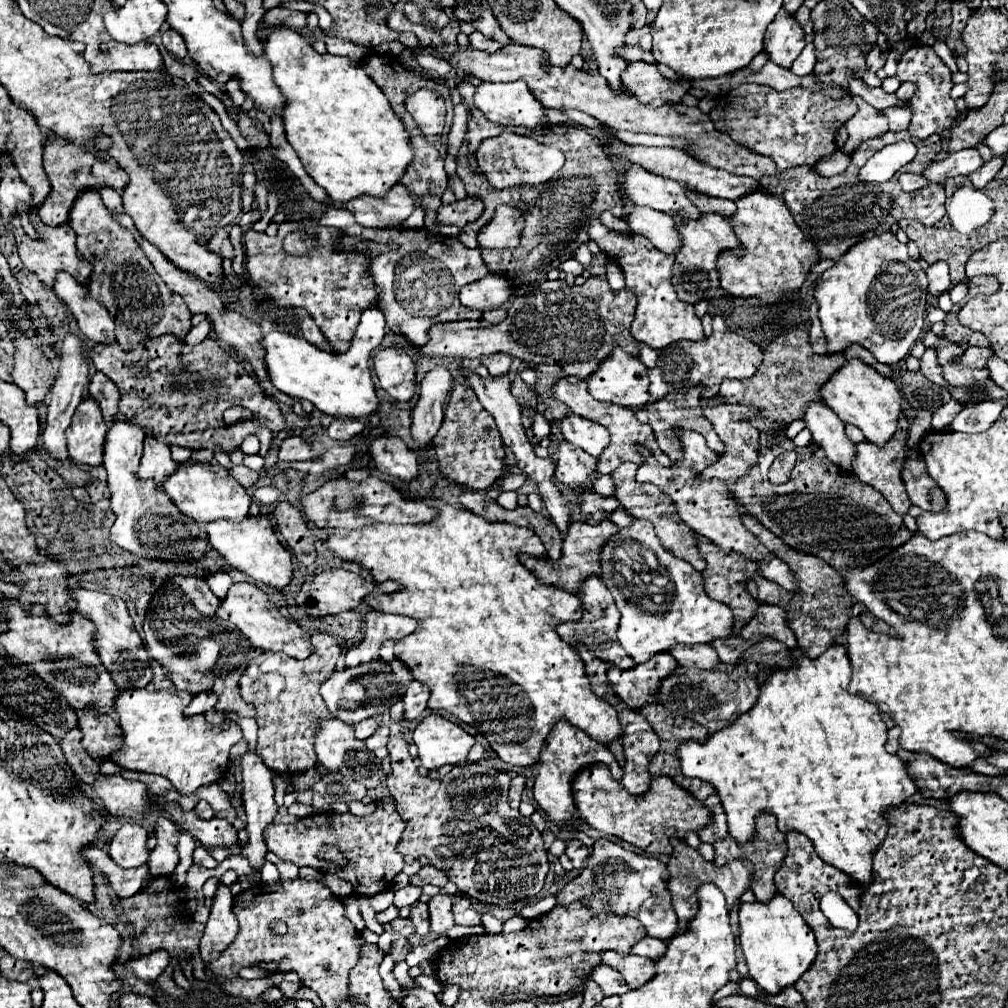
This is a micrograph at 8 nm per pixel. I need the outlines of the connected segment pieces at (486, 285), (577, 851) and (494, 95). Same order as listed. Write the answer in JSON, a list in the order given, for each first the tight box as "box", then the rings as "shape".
[{"box":[459,273,515,311],"shape":[[[487,273],[483,279],[465,285],[459,291],[459,299],[469,309],[489,311],[503,305],[513,293],[515,293],[515,287],[509,287],[509,283],[501,279],[501,275]]]},{"box":[565,839,589,869],"shape":[[[571,839],[571,841],[567,843],[565,855],[571,859],[571,863],[573,863],[575,869],[581,869],[581,867],[585,865],[585,859],[589,857],[589,847],[585,847],[585,845],[583,845],[581,841],[577,841],[577,839]]]},{"box":[475,81,543,129],"shape":[[[521,81],[481,83],[475,91],[475,107],[485,117],[503,127],[525,125],[529,129],[543,125],[543,105]]]}]

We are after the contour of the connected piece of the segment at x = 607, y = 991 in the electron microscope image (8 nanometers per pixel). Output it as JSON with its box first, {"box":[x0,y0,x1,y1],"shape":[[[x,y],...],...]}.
{"box":[589,963,629,995],"shape":[[[599,963],[597,967],[593,967],[593,971],[589,973],[589,979],[601,987],[603,995],[623,995],[629,991],[621,973],[611,969],[605,963]]]}

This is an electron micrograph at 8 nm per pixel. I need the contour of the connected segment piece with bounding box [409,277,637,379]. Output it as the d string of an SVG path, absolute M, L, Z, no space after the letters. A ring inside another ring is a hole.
M589 277L583 285L573 285L573 287L567 287L567 283L565 283L563 279L557 279L557 281L541 281L541 283L535 283L533 287L519 287L519 289L517 289L517 303L513 303L513 307L507 311L505 321L495 323L495 325L493 325L493 323L487 323L487 321L483 321L483 319L479 319L479 321L435 323L435 327L427 331L427 343L425 343L425 345L417 347L417 345L409 343L409 347L413 347L415 353L425 355L425 357L451 357L451 359L455 359L455 357L459 357L459 359L477 359L477 357L481 357L481 355L507 353L507 355L513 355L513 357L517 357L517 359L521 359L521 361L525 361L525 363L547 363L547 365L559 365L559 367L563 369L565 375L575 375L575 377L585 379L585 377L589 377L589 375L597 369L597 365L599 365L599 363L601 363L601 361L611 353L611 349L613 349L615 345L623 347L623 349L625 349L627 353L631 353L631 355L637 355L637 341L635 341L633 335L629 333L629 325L631 325L633 315L635 315L635 305L637 305L637 301L635 301L635 295L633 295L631 291L627 291L627 289L613 291L613 289L609 287L609 283L605 281L605 277Z

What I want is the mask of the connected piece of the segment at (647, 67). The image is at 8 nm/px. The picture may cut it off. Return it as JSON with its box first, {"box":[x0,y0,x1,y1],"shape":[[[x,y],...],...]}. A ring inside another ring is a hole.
{"box":[621,61,689,103],"shape":[[[629,61],[621,83],[639,103],[651,103],[653,99],[663,99],[665,103],[681,103],[681,97],[689,91],[689,83],[683,85],[665,79],[655,65],[645,61]]]}

